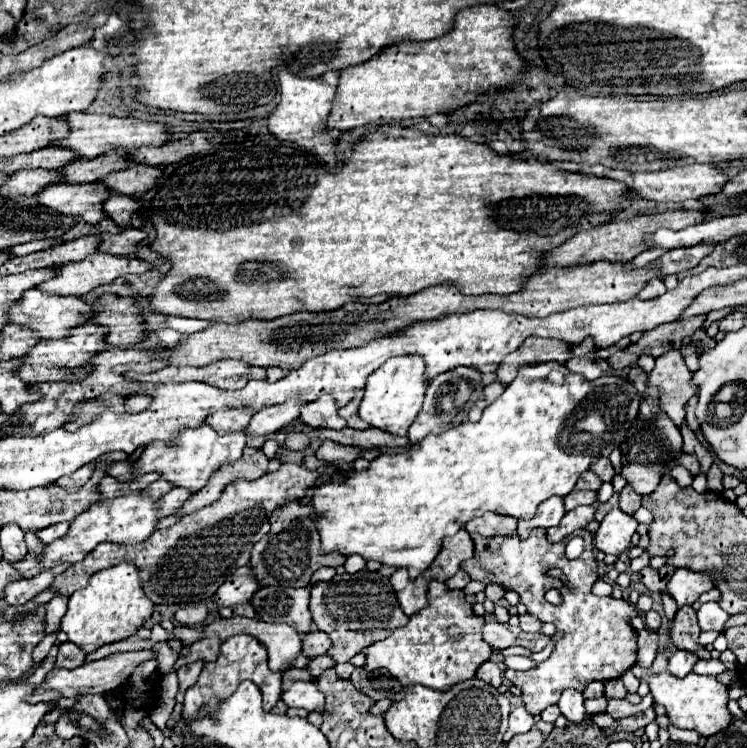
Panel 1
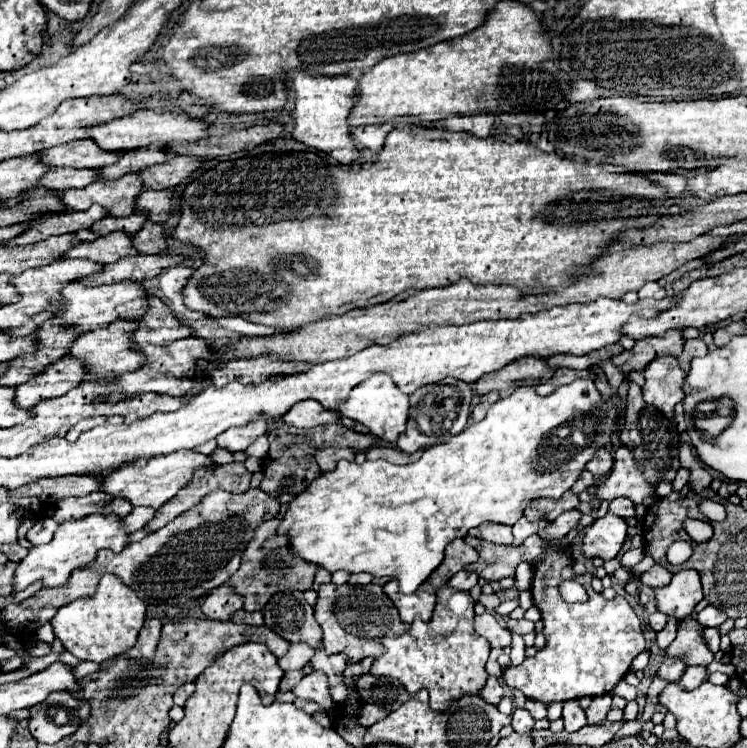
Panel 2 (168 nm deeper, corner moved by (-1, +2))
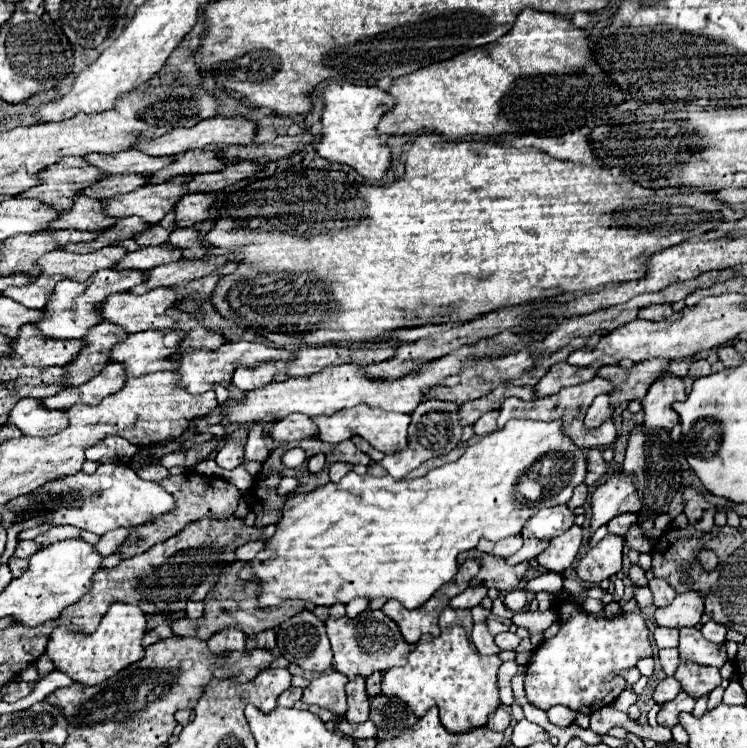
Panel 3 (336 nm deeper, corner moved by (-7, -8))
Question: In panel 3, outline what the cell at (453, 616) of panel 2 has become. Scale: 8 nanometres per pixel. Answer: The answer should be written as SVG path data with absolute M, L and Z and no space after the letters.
M445 608L439 616L441 634L437 638L423 636L403 668L391 668L383 674L383 694L399 696L415 716L423 716L431 706L439 708L441 724L453 732L467 732L487 724L489 714L499 706L497 670L501 660L497 656L483 656L471 648L471 612Z

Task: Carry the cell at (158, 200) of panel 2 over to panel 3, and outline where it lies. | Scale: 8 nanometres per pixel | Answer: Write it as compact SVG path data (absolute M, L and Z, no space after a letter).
M185 194L183 200L175 206L177 226L193 226L209 218L209 210L215 204L211 194Z

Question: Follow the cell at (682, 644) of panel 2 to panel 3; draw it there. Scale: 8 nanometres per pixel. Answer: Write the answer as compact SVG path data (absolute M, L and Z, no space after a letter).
M681 664L675 672L675 678L679 680L681 690L693 696L695 700L711 694L721 684L721 676L717 668L707 668L697 664Z

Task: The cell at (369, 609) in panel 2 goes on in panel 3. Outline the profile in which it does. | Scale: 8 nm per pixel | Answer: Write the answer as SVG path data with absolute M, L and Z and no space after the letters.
M365 610L355 620L347 616L339 620L327 620L325 626L335 654L335 668L349 680L353 680L355 676L367 678L373 672L387 672L393 666L403 666L407 662L409 652L413 652L415 648L413 644L407 644L403 640L397 624L381 610Z

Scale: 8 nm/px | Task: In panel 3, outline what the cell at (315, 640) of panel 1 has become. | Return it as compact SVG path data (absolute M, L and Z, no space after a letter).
M355 678L347 684L347 702L349 702L349 710L345 718L349 722L359 724L369 718L369 696L365 692L363 678Z

